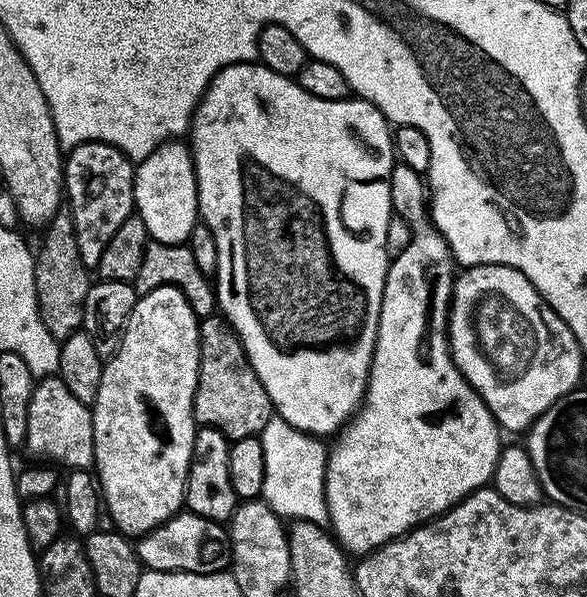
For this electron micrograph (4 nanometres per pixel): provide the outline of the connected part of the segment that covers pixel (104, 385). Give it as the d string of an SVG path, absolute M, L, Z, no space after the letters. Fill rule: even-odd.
M161 285L152 291L144 291L136 298L133 313L129 313L127 328L123 330L123 340L114 355L110 356L103 364L100 387L96 394L95 402L90 404L93 427L93 445L95 447L94 470L97 472L97 482L101 488L101 499L105 504L105 511L111 514L111 519L116 528L128 537L146 535L147 532L169 521L180 511L184 510L187 498L187 474L191 468L191 454L195 448L195 432L197 424L193 413L195 390L199 380L199 316L193 313L185 293L173 285Z

